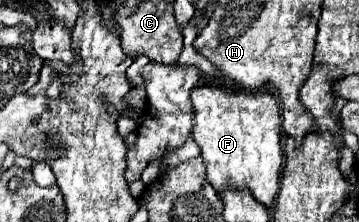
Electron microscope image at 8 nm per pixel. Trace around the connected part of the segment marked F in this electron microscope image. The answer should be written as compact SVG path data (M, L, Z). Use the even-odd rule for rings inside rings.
M202 84L192 90L194 104L194 128L192 138L200 146L204 164L206 164L206 180L214 186L216 192L224 188L232 190L250 190L252 196L262 206L272 206L278 188L280 188L280 168L282 168L282 146L280 146L280 108L276 108L276 100L268 96L268 92L240 92L232 88L224 88L222 84Z

